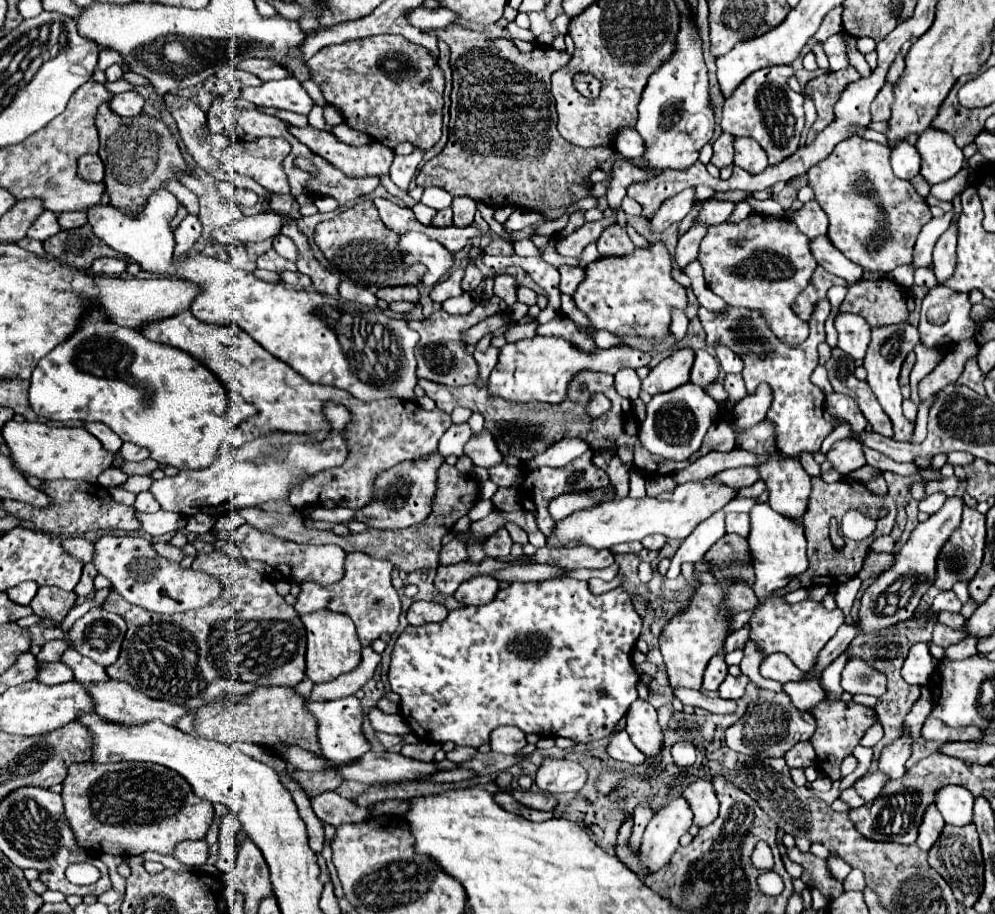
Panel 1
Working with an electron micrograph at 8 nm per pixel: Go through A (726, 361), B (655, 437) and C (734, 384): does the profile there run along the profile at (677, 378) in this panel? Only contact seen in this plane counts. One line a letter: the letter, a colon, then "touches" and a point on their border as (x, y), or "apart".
A: apart
B: touches (671, 389)
C: apart

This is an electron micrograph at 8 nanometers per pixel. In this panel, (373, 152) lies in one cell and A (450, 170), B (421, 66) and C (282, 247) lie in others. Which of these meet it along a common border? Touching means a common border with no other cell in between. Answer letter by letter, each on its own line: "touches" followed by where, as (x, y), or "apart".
A: apart
B: touches (383, 144)
C: apart

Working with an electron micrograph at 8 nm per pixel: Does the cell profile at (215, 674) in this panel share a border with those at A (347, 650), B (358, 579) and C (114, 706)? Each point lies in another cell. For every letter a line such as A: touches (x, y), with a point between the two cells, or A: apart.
A: touches (306, 643)
B: touches (296, 610)
C: touches (151, 697)

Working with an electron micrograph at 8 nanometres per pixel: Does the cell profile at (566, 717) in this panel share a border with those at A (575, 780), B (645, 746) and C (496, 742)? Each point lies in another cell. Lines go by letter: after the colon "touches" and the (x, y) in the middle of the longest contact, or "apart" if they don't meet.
A: apart
B: touches (630, 706)
C: touches (505, 725)

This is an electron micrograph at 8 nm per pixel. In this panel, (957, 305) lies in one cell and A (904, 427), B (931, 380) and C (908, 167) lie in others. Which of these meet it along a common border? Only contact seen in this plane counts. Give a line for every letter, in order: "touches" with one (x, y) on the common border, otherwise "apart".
A: touches (919, 335)
B: touches (959, 341)
C: apart

